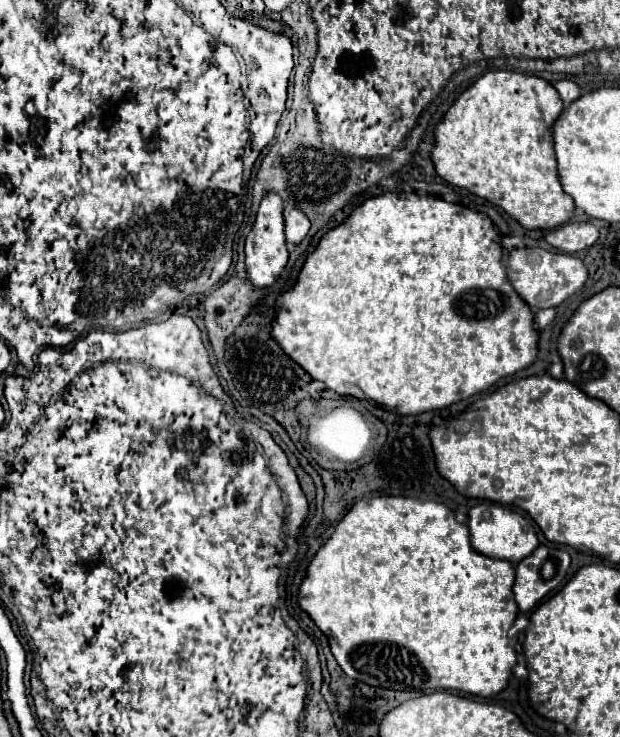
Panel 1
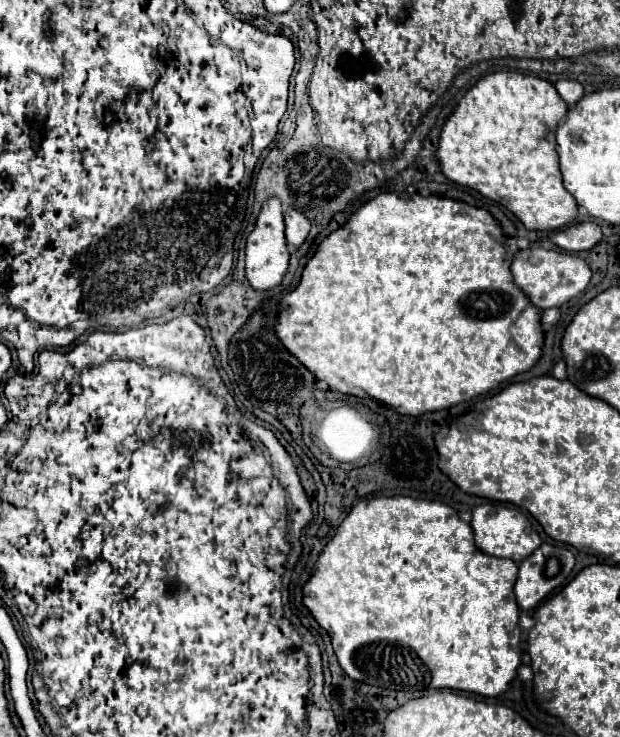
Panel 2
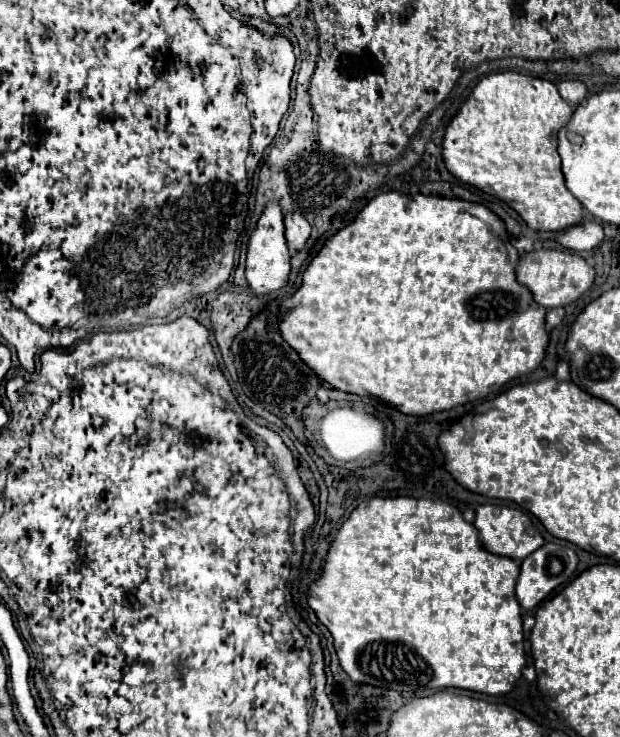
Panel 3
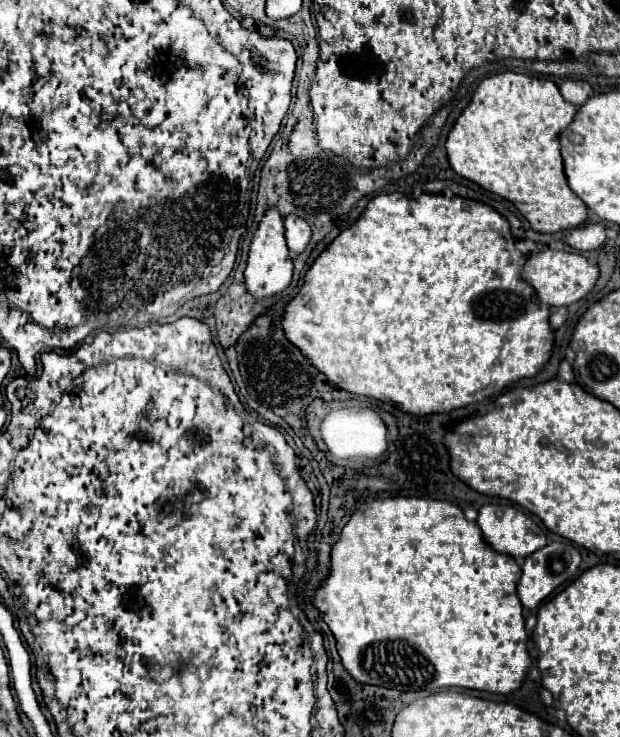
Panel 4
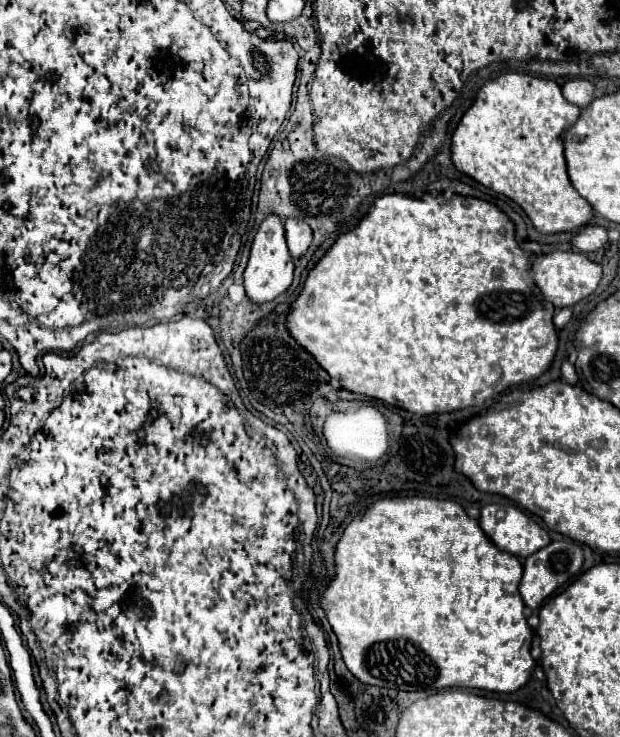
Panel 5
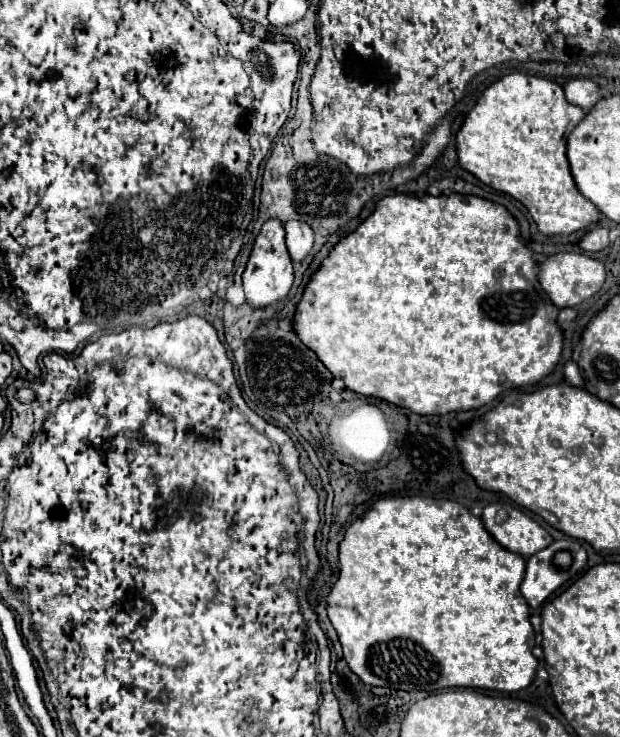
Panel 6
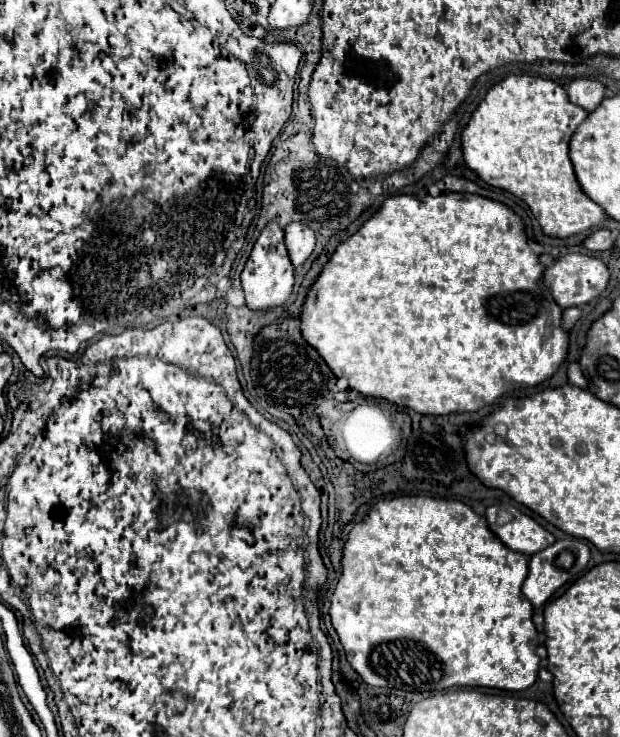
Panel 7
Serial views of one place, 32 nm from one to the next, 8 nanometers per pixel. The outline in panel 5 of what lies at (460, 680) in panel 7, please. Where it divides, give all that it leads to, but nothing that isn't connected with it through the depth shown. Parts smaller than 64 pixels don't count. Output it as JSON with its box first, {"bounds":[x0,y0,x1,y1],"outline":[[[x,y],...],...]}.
{"bounds":[320,496,536,692],"outline":[[[388,496],[368,504],[346,526],[336,546],[336,576],[320,606],[338,636],[342,660],[364,684],[426,692],[440,688],[516,692],[536,668],[530,654],[534,634],[518,592],[522,570],[522,562],[500,552],[484,536],[480,522],[470,518],[460,504],[421,496]]]}

